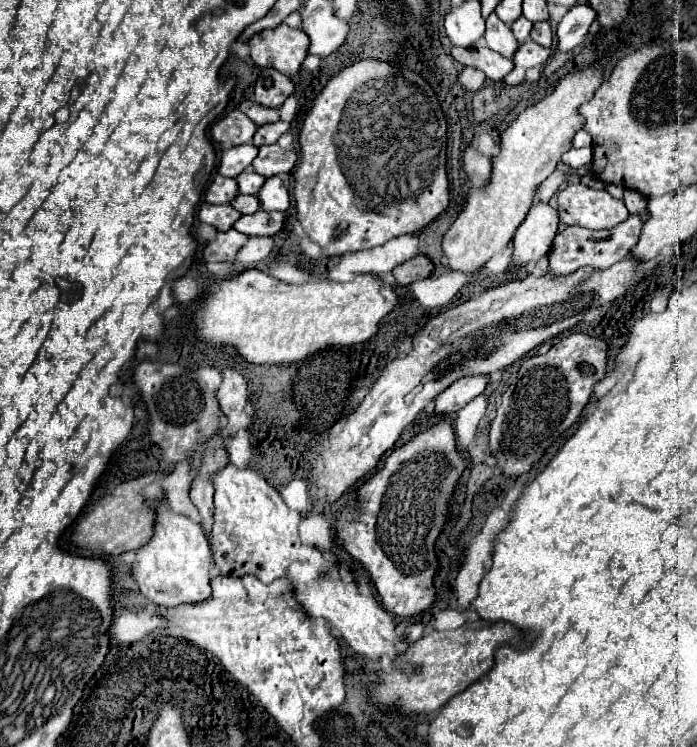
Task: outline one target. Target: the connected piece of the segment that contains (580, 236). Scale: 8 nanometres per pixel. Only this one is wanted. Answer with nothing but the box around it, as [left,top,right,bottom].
[548,214,644,276]

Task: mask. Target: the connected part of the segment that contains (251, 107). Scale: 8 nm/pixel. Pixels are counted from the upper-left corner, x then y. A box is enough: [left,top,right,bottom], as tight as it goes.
[238,100,278,126]

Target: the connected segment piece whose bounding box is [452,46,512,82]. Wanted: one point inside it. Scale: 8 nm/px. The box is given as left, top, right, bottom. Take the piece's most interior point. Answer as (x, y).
(495, 66)

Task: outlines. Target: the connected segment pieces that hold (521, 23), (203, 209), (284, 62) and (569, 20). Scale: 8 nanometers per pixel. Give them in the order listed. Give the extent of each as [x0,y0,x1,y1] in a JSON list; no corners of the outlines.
[[512,16,532,42],[198,202,240,230],[248,24,308,76],[558,4,596,52]]

